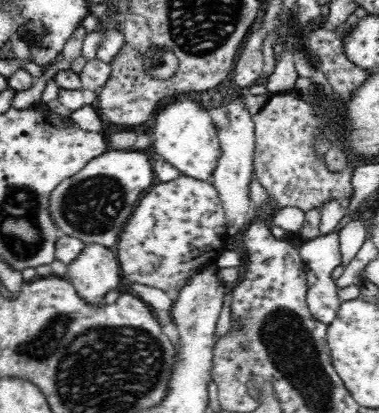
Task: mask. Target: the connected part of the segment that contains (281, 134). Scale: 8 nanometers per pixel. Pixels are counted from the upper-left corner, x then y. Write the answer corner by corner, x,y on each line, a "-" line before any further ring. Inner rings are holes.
287,91
273,94
265,109
259,114
253,115
253,120
255,120
254,177
256,177
259,185
265,189
268,195
268,207
271,208
272,214
285,209
285,207
297,207
303,211
315,206
320,208
322,203
329,198
341,200
343,197
347,197
353,200
349,178
353,168
359,163
347,157
350,168
340,174
331,174
325,169
324,160
322,163
315,162
313,158
313,148
311,146
313,135
321,133
315,129
317,119
314,118
312,113
317,113
321,117
318,110
320,109
316,105
309,106
297,94

